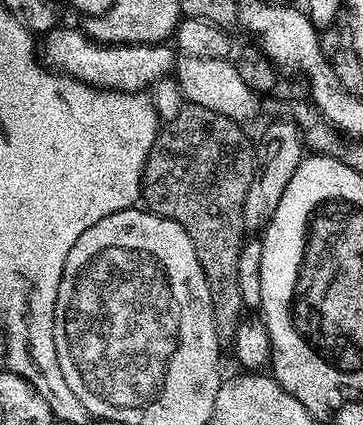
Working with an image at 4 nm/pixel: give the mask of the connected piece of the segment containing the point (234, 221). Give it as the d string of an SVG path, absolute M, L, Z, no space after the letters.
M184 104L183 109L177 112L177 117L160 128L143 168L142 204L159 217L173 219L173 223L177 223L185 235L189 235L193 251L197 251L197 263L201 263L201 271L205 271L205 283L209 283L215 330L223 343L234 342L235 329L245 313L241 286L237 280L237 259L245 240L245 191L249 191L249 183L253 183L257 149L253 141L243 134L243 129L240 122L217 115L217 111L209 111L209 107Z

